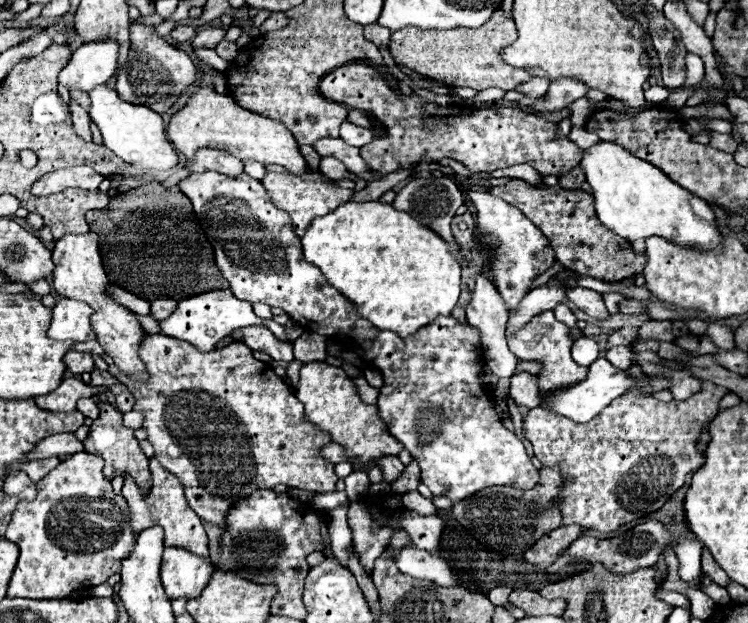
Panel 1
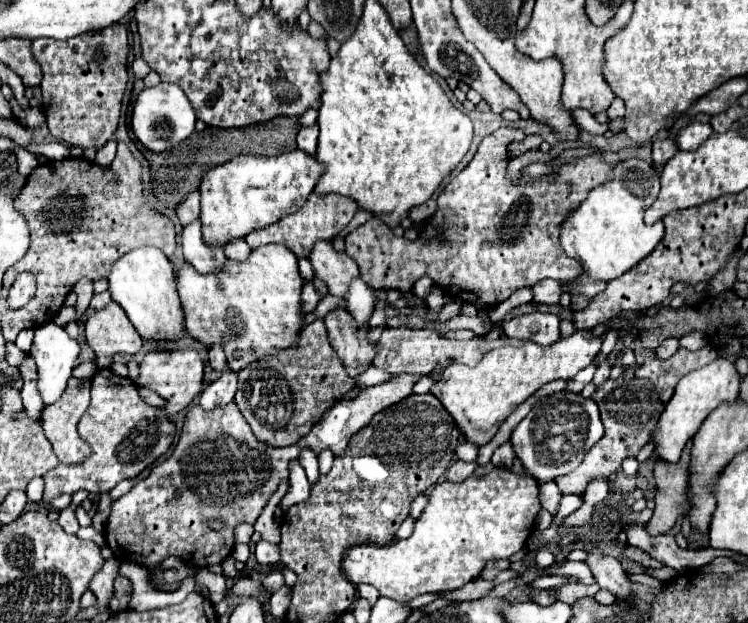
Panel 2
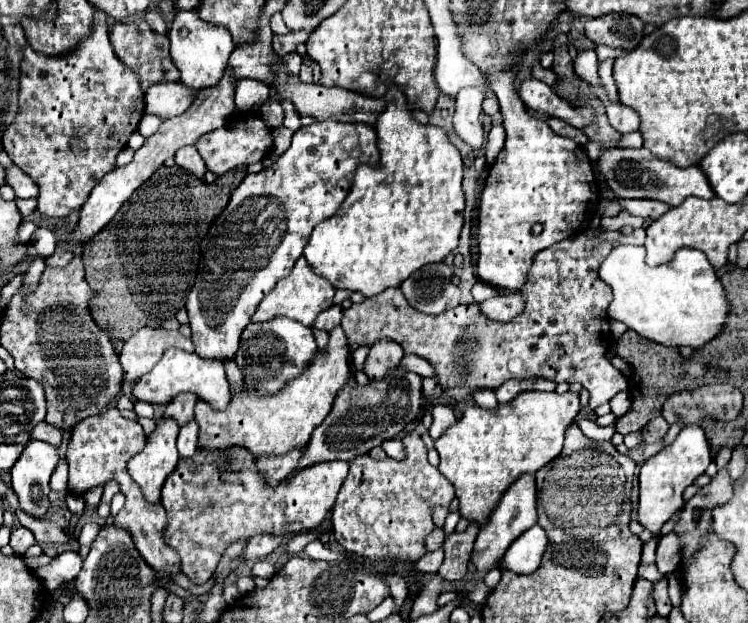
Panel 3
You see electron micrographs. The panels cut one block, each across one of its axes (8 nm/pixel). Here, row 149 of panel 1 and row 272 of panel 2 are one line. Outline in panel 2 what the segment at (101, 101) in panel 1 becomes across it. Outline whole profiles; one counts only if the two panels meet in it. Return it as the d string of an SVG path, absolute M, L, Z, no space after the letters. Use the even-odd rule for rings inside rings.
M142 246L118 258L108 274L108 290L144 340L174 340L184 334L184 312L176 292L176 274L162 250Z

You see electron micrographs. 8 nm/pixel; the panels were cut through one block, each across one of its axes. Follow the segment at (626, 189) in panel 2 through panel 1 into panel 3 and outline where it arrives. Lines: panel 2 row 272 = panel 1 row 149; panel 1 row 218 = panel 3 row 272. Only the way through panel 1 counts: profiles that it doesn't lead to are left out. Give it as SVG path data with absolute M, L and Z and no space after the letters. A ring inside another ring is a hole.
M616 246L602 262L600 278L614 292L608 316L662 346L690 346L692 350L698 350L716 338L724 330L730 304L706 254L694 248L682 248L672 262L656 268L646 266L645 255L642 246Z

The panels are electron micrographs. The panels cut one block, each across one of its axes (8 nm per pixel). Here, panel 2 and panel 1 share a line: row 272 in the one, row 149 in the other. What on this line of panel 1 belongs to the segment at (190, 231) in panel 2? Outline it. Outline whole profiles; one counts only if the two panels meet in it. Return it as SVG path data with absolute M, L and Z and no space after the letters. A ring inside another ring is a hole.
M202 148L196 152L196 158L192 162L186 162L190 172L208 172L216 170L226 176L242 176L244 174L244 162L230 156L228 152L222 150L208 150Z

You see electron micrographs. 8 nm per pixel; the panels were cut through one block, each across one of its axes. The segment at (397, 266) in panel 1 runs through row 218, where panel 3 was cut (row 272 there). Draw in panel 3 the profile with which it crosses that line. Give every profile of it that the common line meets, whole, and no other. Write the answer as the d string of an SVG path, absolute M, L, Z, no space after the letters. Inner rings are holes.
M392 86L384 98L386 110L376 122L380 166L360 166L356 170L348 198L332 218L314 228L310 242L304 248L304 258L318 276L326 278L334 288L360 292L366 298L372 298L386 288L398 288L410 274L426 264L444 262L444 258L458 246L466 202L462 192L462 158L446 132L438 126L418 124L406 108L404 94L396 86Z

